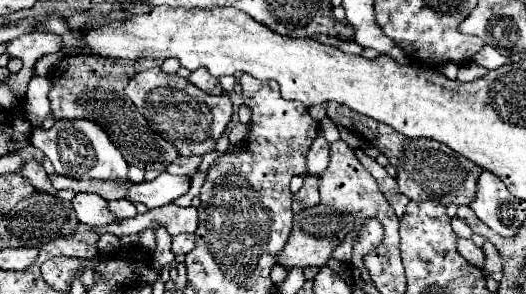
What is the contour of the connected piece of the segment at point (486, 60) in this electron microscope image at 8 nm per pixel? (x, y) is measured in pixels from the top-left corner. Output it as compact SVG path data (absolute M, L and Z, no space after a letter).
M485 46L485 48L479 52L479 56L475 58L475 62L477 62L479 66L485 66L487 70L493 70L493 68L497 68L497 66L503 66L503 64L510 62L510 57L506 57L501 54L501 52L497 52L497 50L491 48L491 46Z

